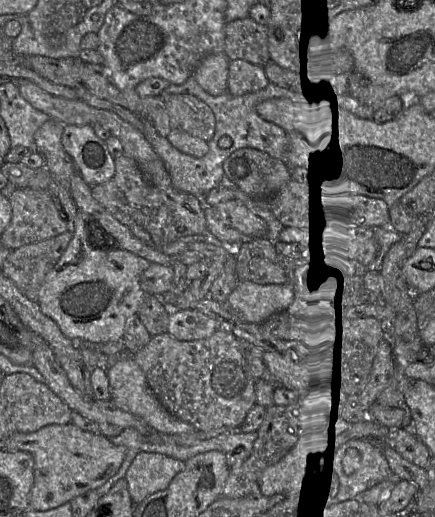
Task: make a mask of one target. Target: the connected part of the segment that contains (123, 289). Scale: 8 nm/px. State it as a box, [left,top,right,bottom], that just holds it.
[38,211,148,343]

